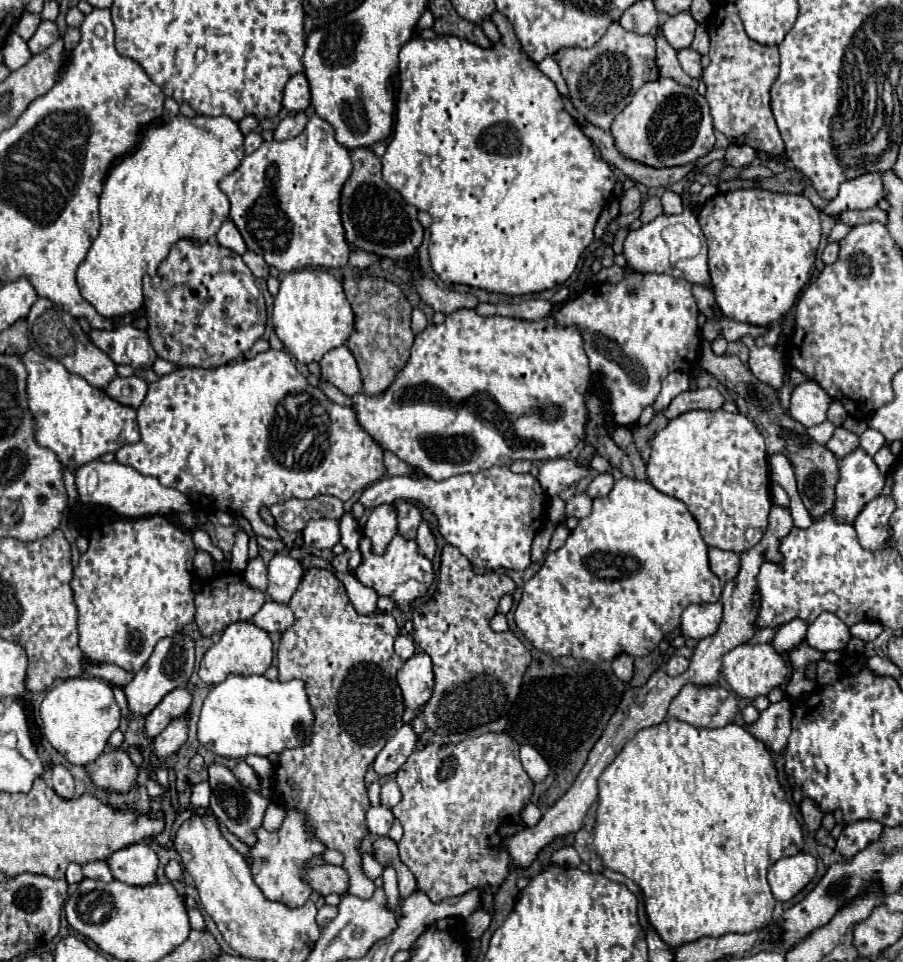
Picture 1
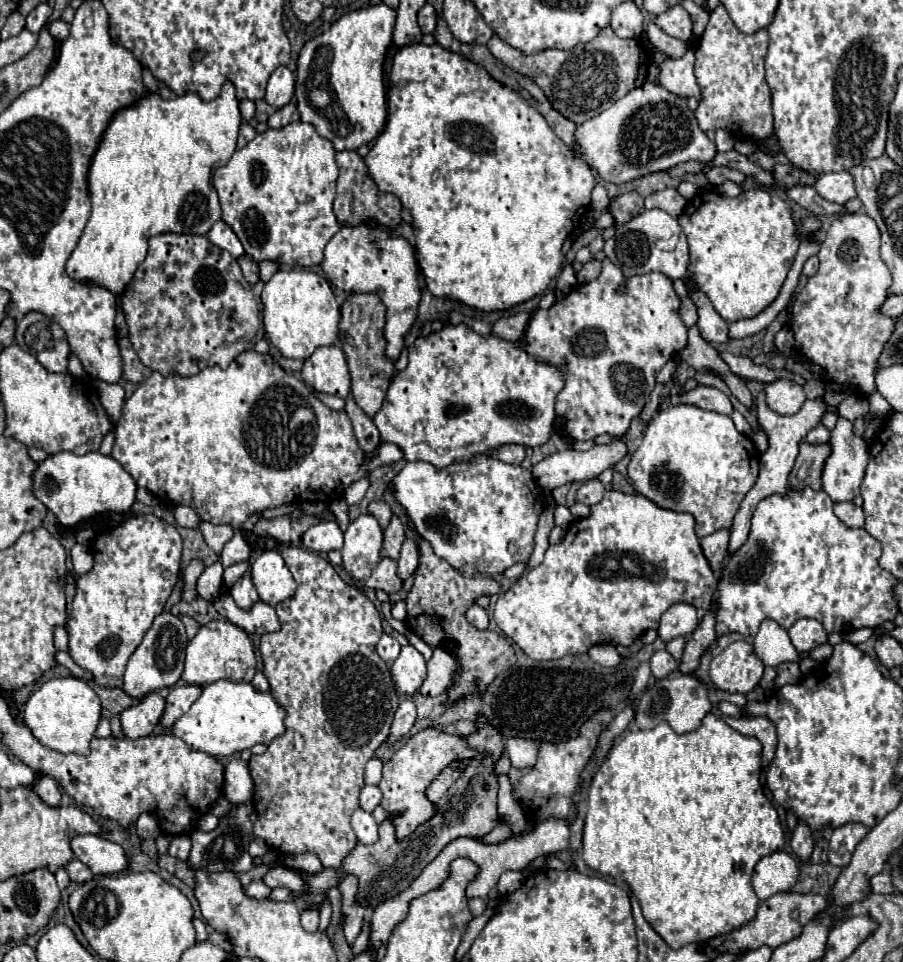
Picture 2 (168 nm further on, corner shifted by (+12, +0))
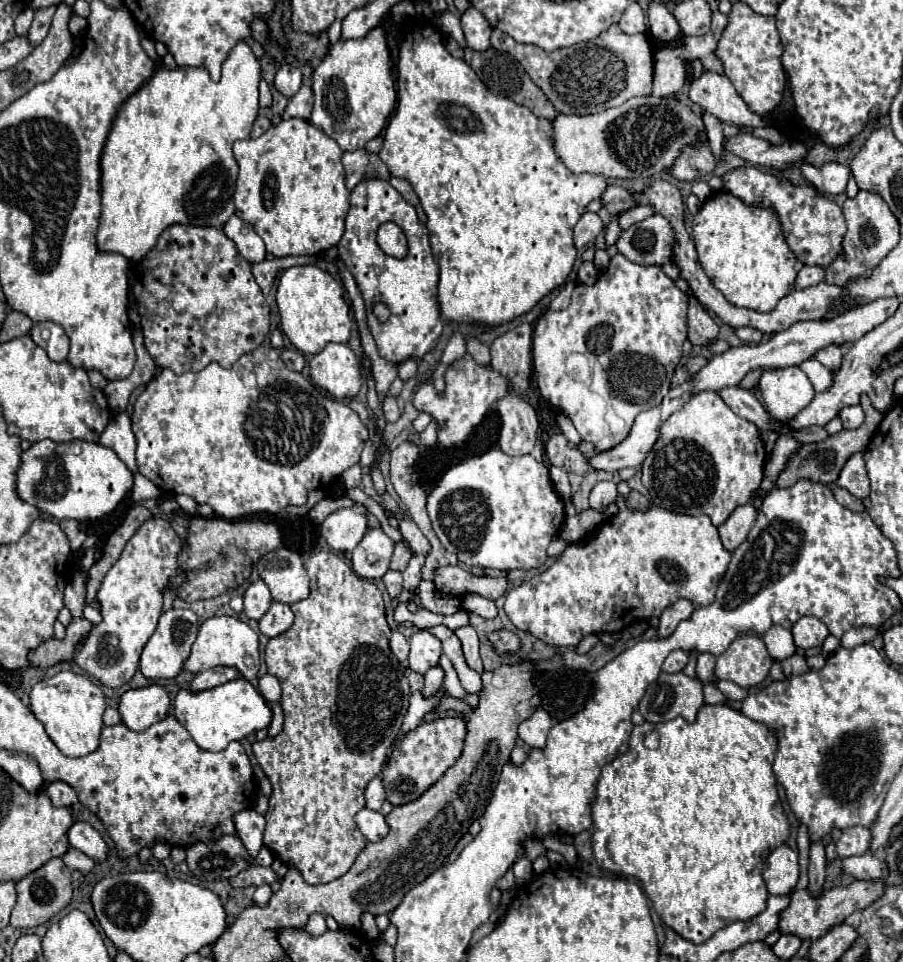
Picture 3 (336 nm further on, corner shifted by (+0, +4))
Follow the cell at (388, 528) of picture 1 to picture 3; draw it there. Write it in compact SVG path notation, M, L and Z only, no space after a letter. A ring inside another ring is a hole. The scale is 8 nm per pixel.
M372 528L352 554L354 572L366 580L380 580L390 566L394 542L380 530Z

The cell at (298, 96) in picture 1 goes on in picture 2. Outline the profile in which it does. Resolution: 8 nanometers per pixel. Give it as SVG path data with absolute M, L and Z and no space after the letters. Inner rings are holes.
M280 66L268 80L264 100L274 108L282 108L290 104L292 98L294 98L294 74L286 66Z

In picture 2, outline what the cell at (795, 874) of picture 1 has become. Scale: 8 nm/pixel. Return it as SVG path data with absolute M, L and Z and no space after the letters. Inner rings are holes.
M774 852L764 856L754 868L754 892L760 900L766 900L776 892L788 892L796 884L798 874L798 862L790 854Z

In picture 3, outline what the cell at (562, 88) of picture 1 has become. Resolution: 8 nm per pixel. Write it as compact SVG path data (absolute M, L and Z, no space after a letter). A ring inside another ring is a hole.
M472 6L462 14L462 30L466 36L466 44L472 50L484 52L490 48L490 24L488 20Z

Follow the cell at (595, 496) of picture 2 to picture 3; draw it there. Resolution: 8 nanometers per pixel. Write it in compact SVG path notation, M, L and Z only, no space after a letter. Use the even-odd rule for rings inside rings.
M598 482L590 492L590 508L604 512L608 504L612 504L616 498L618 498L618 492L614 482Z

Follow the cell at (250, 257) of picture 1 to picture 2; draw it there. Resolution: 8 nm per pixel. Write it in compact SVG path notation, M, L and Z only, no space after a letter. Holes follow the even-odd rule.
M240 256L238 264L240 264L242 272L244 272L246 282L248 284L256 284L258 282L258 264L252 258L248 258L248 256Z

